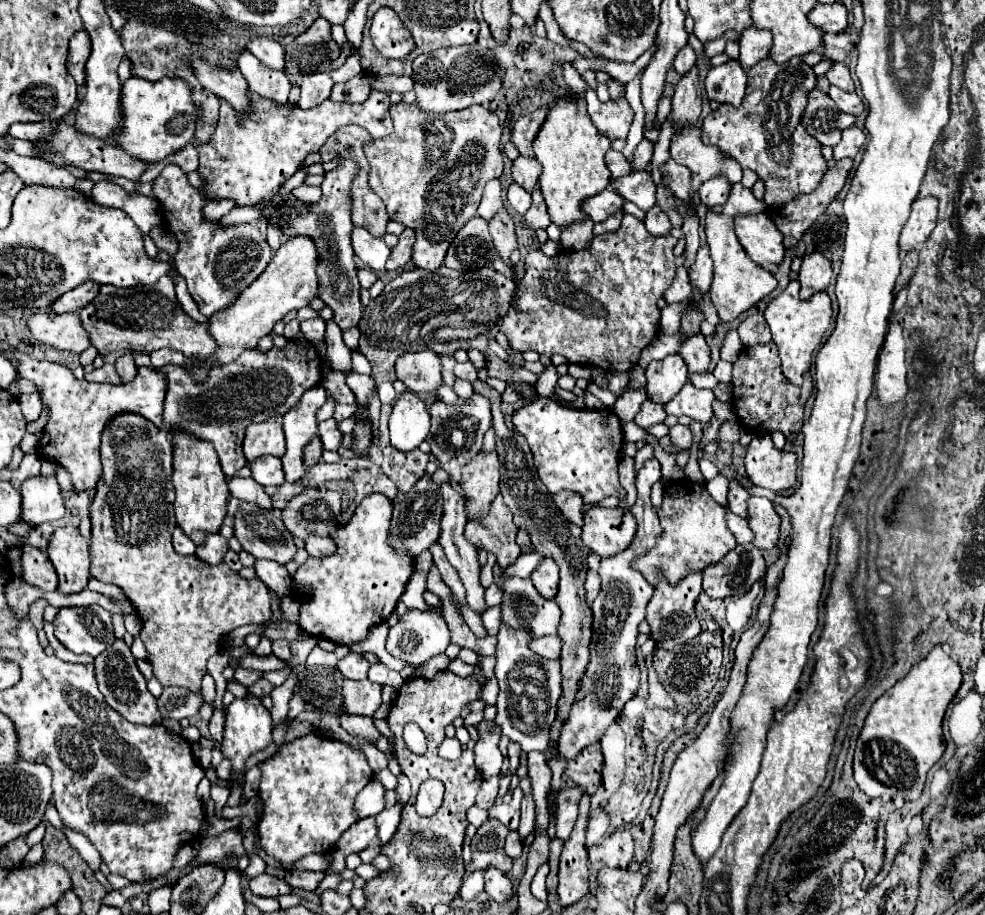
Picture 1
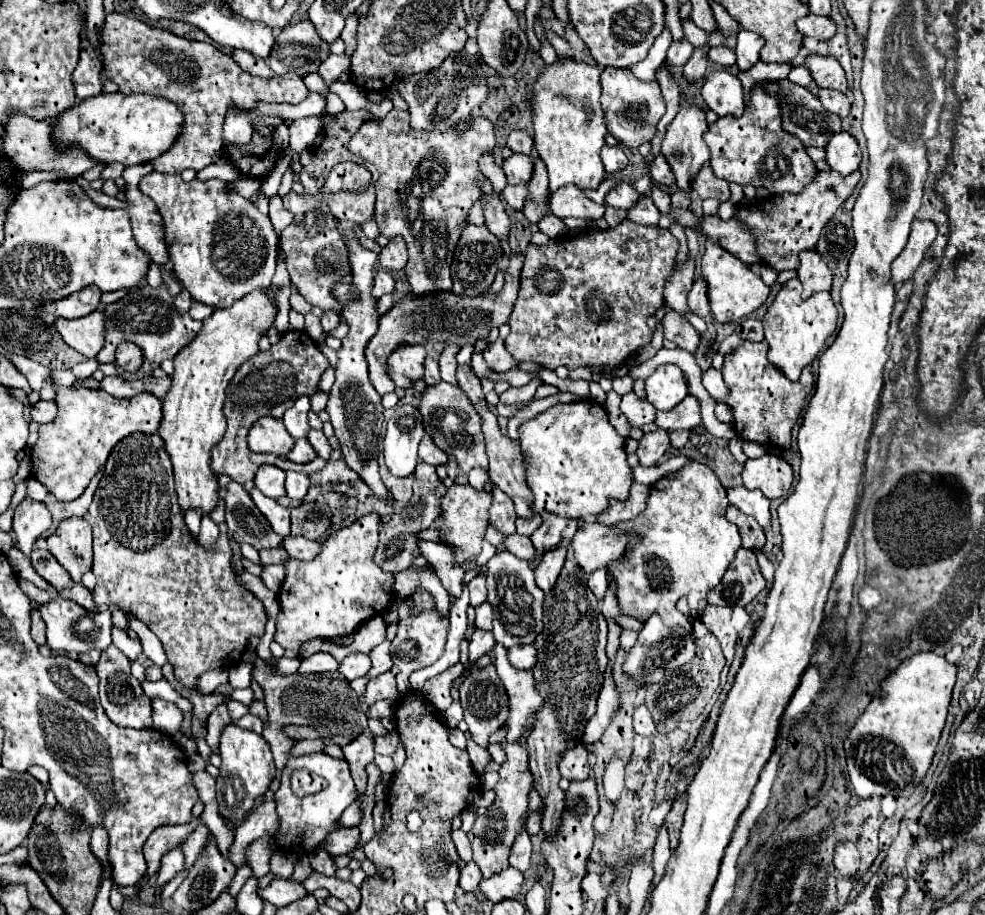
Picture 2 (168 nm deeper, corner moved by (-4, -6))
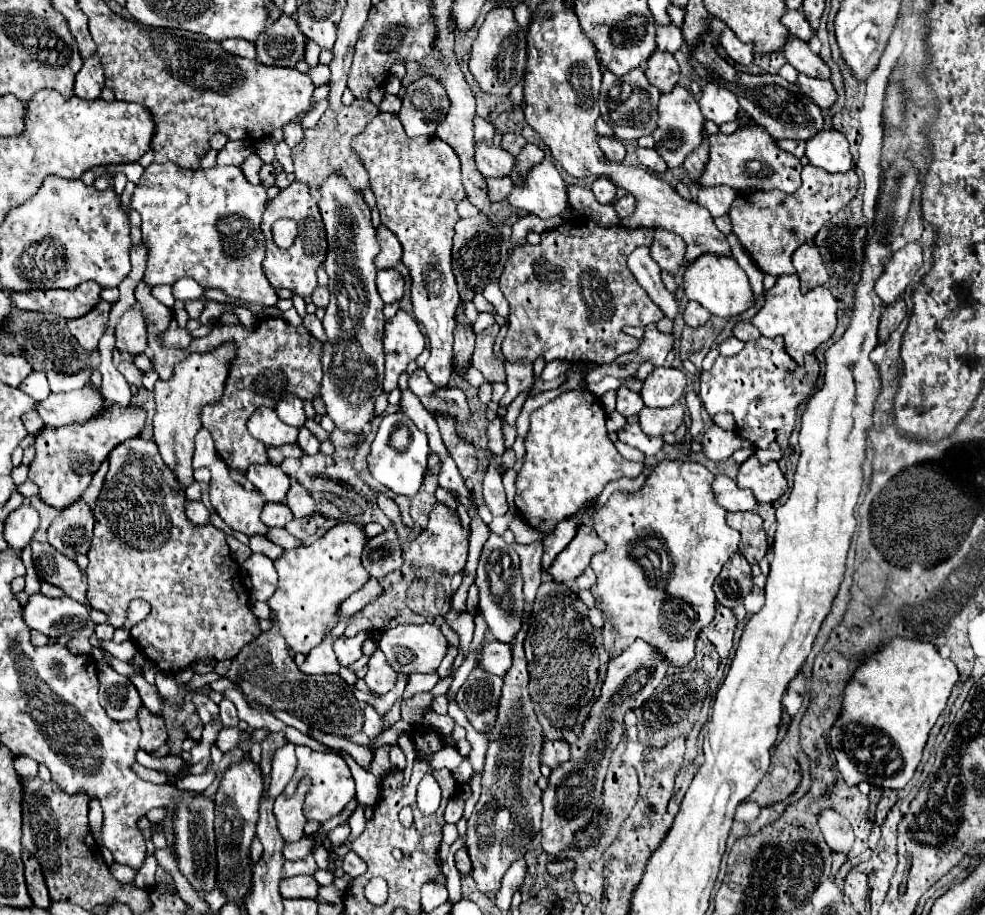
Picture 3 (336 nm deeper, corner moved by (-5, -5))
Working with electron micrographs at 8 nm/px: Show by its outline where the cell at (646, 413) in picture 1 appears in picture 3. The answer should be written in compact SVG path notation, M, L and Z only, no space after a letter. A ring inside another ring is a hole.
M621 385L617 389L617 411L623 417L633 417L641 411L641 407L645 407L645 403L641 401L641 395L631 391L627 385Z

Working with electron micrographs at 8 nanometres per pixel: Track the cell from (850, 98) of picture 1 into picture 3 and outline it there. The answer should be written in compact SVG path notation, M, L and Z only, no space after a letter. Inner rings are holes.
M799 75L799 81L801 89L823 109L823 111L829 111L835 101L837 101L837 91L833 87L831 81L823 81L823 79L811 79L811 77L805 77L805 75Z

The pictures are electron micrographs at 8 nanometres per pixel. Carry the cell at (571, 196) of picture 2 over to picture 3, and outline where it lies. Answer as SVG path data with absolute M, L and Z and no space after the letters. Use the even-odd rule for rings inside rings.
M543 161L533 167L525 179L525 185L515 187L507 203L545 219L571 207L567 183L551 161Z

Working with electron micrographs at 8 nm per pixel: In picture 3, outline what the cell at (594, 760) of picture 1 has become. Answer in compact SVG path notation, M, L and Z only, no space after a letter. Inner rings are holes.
M545 741L541 751L541 763L549 769L561 767L565 761L569 761L569 743L567 741Z

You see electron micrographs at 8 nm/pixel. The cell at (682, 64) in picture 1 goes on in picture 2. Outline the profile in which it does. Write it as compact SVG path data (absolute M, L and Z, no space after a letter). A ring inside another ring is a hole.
M680 40L680 42L672 42L668 52L666 52L666 64L670 66L684 66L684 62L692 56L694 46L688 40Z

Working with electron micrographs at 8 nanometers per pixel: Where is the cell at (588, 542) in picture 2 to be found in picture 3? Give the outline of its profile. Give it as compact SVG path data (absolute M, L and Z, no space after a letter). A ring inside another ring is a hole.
M581 525L581 529L577 529L577 535L573 537L573 541L553 561L553 565L549 569L551 577L561 583L575 581L589 567L591 557L595 553L601 553L601 549L605 549L605 541L601 541L597 537L597 533L595 533L595 529L591 529L591 525Z

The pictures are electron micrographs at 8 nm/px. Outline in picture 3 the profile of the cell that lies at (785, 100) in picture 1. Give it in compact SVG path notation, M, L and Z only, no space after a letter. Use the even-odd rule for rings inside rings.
M747 123L731 135L719 131L717 135L709 137L709 147L711 155L709 163L705 165L705 173L701 175L701 187L727 185L735 191L779 189L783 193L793 193L801 187L801 161L795 155L783 151L777 141L769 137L769 131L761 129L757 123Z

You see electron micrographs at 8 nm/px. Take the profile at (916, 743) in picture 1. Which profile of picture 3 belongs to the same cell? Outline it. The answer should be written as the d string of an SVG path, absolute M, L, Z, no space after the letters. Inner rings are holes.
M891 639L889 645L861 665L845 689L841 717L831 729L831 747L845 783L855 787L865 781L873 787L903 789L921 763L929 731L947 707L947 699L957 679L959 673L955 663L951 659L943 659L935 645L917 639Z

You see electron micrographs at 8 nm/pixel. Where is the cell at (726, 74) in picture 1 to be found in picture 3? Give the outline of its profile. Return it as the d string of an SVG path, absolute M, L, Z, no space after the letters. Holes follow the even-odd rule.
M707 83L701 91L701 99L699 99L701 111L705 115L705 119L721 125L727 121L735 121L737 119L737 97L733 97L733 93L717 83Z

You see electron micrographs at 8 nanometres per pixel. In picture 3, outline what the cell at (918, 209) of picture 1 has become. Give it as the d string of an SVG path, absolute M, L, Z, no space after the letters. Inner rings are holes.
M911 241L899 251L893 253L891 261L885 267L885 273L875 283L875 293L883 303L893 303L905 287L913 281L915 273L923 265L923 249L919 241Z

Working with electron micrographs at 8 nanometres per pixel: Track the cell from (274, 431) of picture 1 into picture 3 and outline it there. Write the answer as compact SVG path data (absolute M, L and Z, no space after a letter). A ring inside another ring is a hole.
M261 407L253 413L253 417L247 423L249 433L263 441L267 447L281 447L287 443L297 441L297 429L291 425L285 425L273 409Z

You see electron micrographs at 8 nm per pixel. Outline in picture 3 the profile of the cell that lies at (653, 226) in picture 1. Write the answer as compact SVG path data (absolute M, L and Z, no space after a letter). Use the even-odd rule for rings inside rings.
M625 195L621 197L617 203L615 203L615 209L617 209L617 215L623 219L623 217L631 217L635 213L635 197L633 195Z

